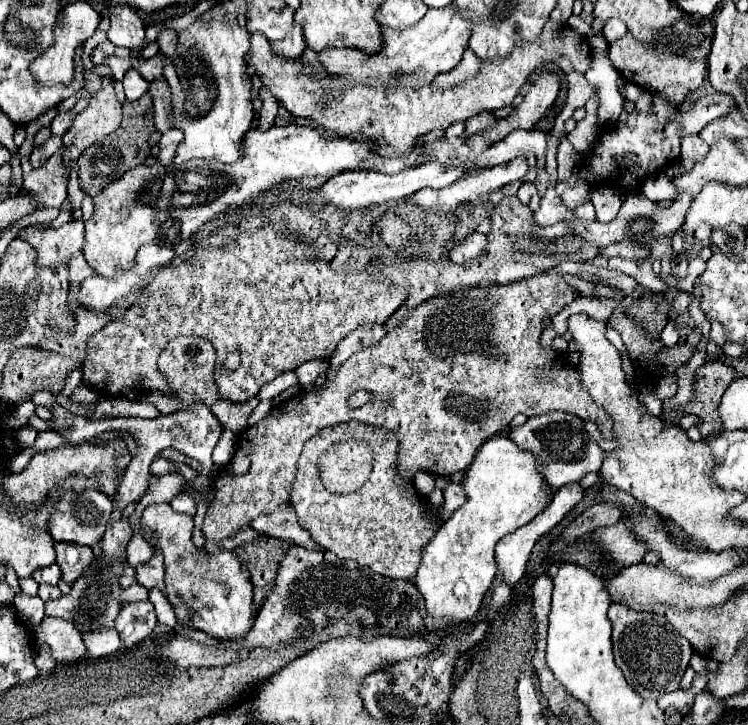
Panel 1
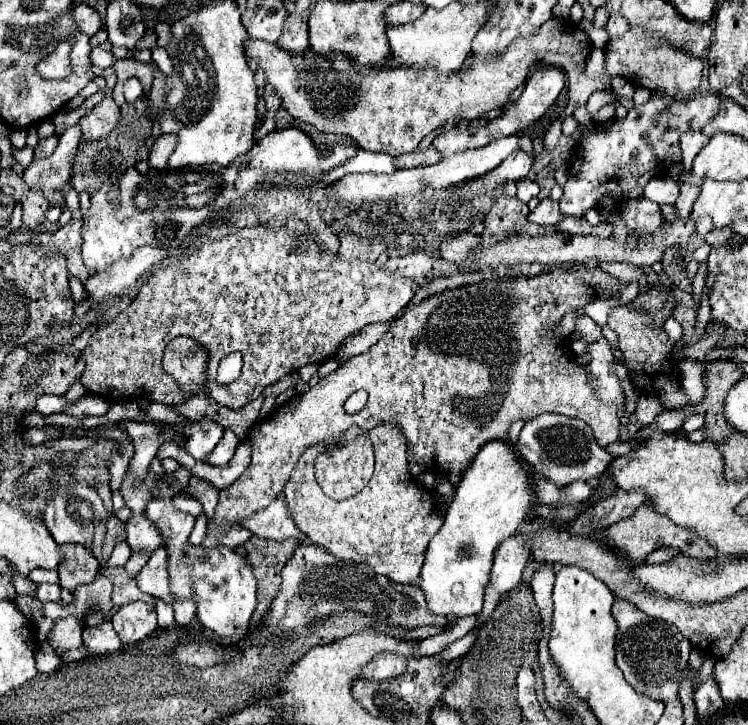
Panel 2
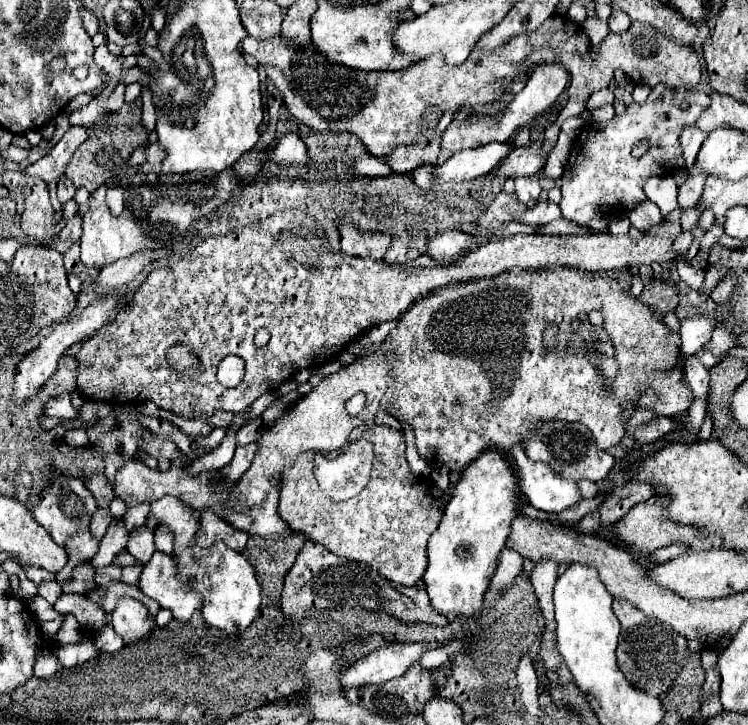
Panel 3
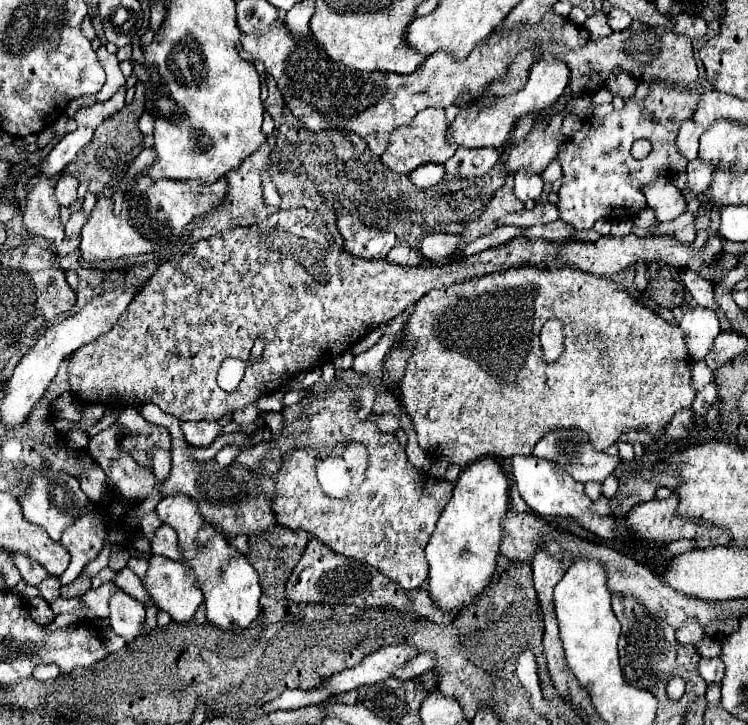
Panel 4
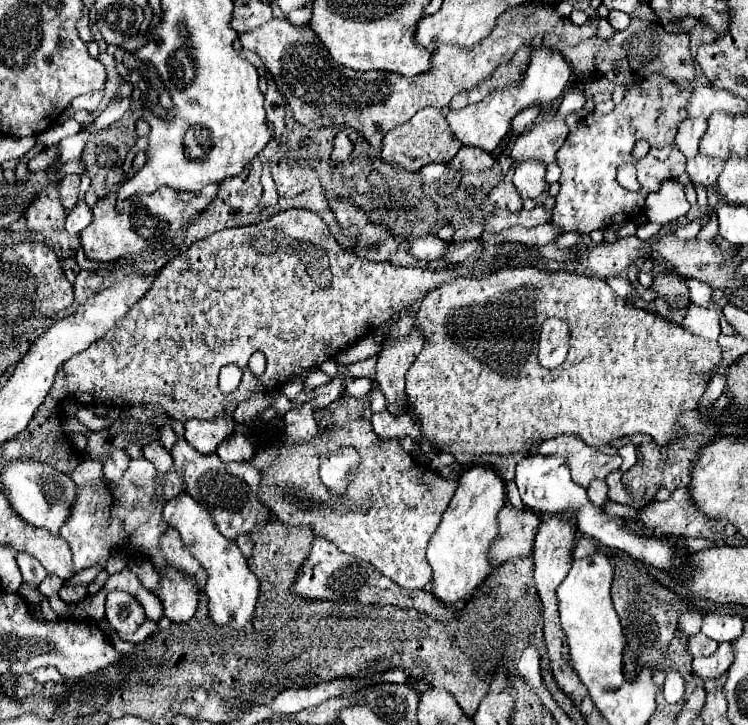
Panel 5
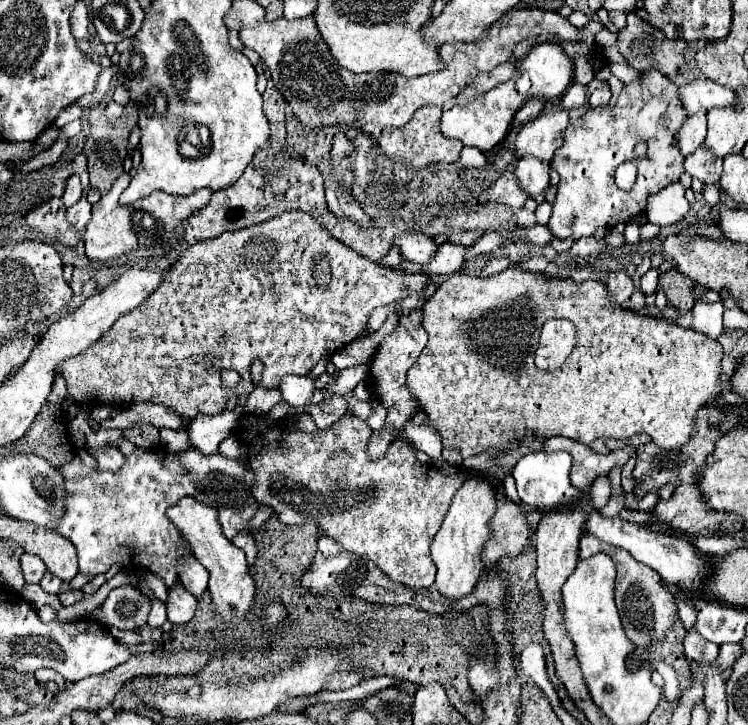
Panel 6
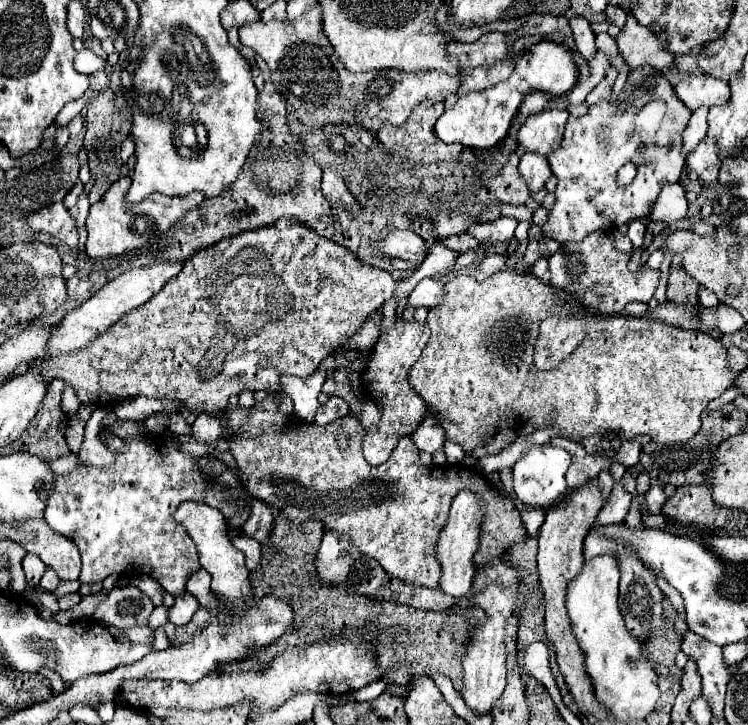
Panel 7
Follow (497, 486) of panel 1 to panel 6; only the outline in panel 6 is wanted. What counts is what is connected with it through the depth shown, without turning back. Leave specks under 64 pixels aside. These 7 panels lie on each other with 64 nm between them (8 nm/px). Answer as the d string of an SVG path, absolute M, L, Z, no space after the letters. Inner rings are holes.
M470 476L452 498L446 518L430 544L430 558L436 566L434 584L442 596L450 600L460 600L470 594L480 580L480 574L484 572L484 562L480 554L484 550L484 544L492 536L490 520L496 512L496 498L498 494L492 482L482 476Z

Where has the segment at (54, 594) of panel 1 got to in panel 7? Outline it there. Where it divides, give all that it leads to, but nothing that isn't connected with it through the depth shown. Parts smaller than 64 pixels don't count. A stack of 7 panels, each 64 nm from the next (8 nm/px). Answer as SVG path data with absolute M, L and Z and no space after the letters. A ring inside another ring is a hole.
M48 568L46 574L44 574L42 580L40 580L40 586L42 586L44 590L48 590L48 592L54 592L56 586L58 586L58 582L60 582L60 578L56 576L56 572L54 572L52 568Z

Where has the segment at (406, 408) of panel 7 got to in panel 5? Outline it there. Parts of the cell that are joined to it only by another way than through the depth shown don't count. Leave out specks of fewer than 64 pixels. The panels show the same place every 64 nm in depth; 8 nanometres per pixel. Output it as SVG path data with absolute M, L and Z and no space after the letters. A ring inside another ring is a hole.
M414 330L404 340L390 340L376 364L376 382L388 400L388 412L394 416L402 414L406 408L406 392L404 392L404 374L416 356L422 350L422 332Z

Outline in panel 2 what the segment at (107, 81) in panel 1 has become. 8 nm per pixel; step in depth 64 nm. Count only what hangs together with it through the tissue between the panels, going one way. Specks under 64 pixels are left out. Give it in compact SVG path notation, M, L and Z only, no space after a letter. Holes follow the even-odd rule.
M106 88L106 94L102 98L102 102L98 102L86 116L80 118L78 126L82 130L82 140L80 146L84 146L86 142L94 142L98 138L108 136L120 118L120 106L114 102L112 98L112 90Z

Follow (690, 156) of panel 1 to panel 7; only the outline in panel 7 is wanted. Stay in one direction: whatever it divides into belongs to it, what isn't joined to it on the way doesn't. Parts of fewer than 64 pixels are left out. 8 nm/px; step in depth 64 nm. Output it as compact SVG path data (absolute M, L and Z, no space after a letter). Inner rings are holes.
M698 108L698 110L692 112L692 116L688 120L688 126L682 134L682 150L684 152L694 150L700 144L700 140L706 136L706 130L708 130L706 114L708 114L708 108Z

